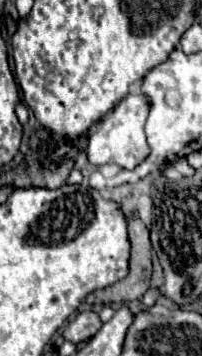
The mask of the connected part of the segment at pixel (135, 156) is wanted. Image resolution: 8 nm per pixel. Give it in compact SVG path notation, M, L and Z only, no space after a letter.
M129 94L121 100L121 104L105 116L101 124L95 126L95 130L89 134L89 146L87 146L87 158L91 164L117 164L125 170L133 170L147 154L149 146L145 140L145 120L149 114L149 100L145 94Z

